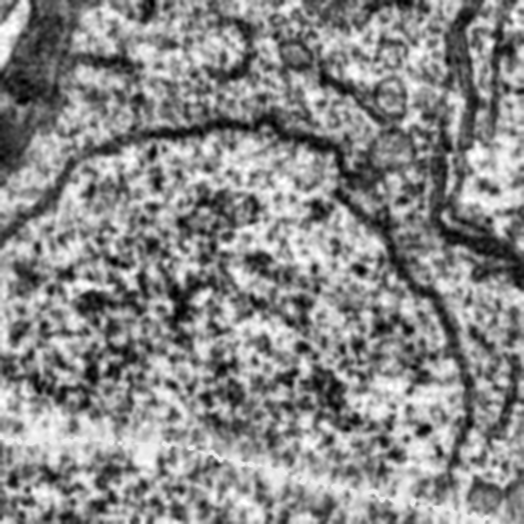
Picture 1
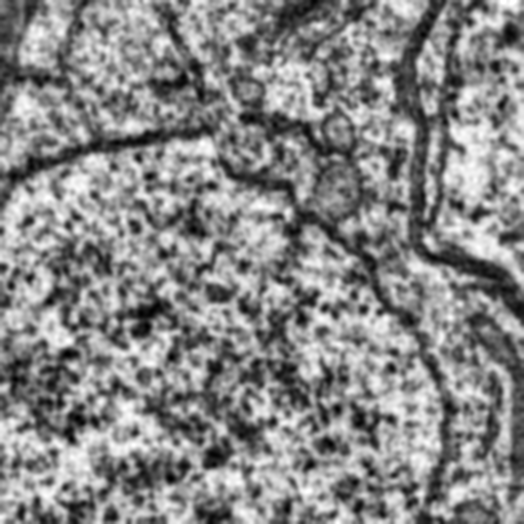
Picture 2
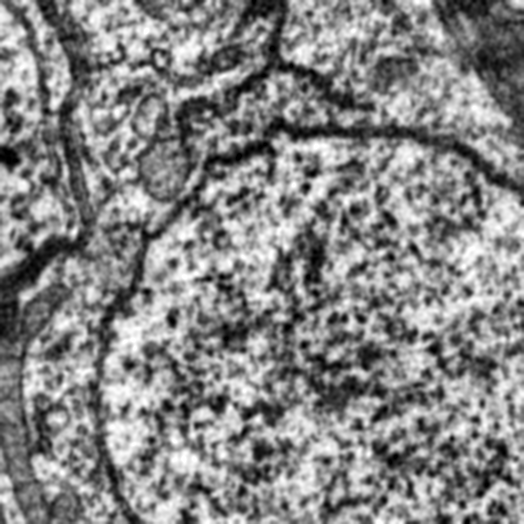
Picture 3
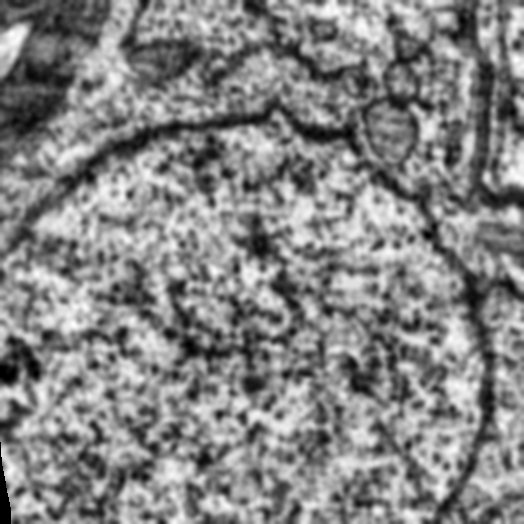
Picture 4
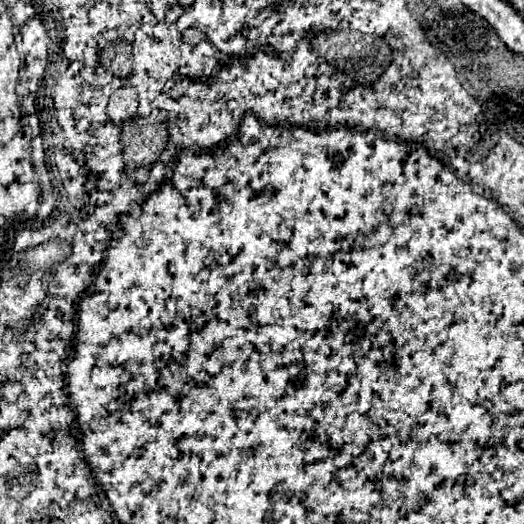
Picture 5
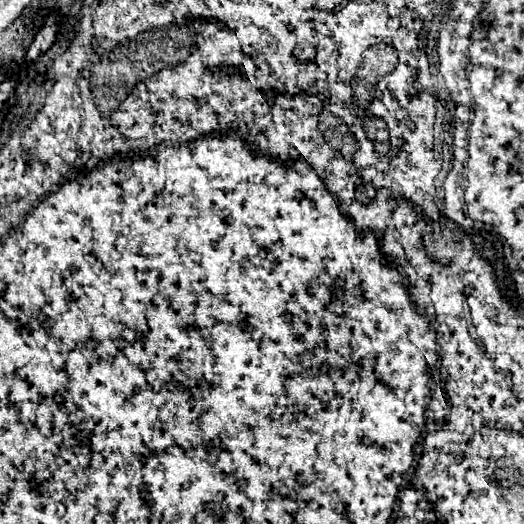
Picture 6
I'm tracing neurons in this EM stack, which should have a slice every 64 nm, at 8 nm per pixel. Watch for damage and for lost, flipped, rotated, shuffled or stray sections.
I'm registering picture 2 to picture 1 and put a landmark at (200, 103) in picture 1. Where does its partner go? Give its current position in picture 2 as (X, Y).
(139, 108)

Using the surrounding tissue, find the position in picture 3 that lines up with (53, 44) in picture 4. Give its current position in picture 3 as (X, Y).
(492, 40)

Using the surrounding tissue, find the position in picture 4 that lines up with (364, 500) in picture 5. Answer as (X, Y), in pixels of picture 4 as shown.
(196, 506)

